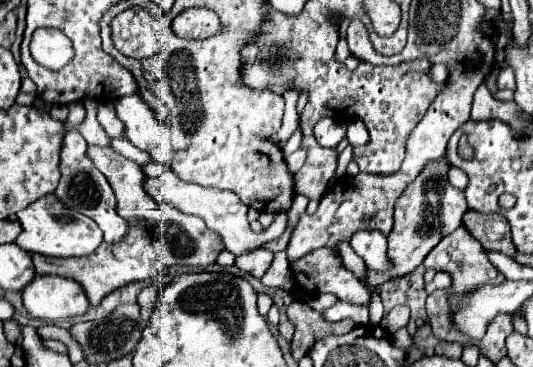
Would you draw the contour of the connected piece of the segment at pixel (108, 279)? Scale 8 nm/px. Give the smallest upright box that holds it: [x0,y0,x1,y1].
[31,227,159,305]

